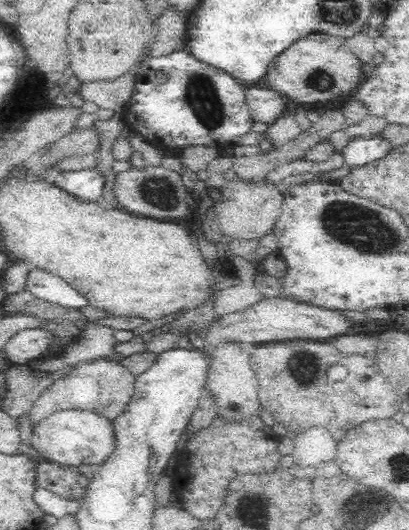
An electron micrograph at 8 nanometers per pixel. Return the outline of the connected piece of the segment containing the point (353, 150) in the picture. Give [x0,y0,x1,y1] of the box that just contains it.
[342,132,392,167]

